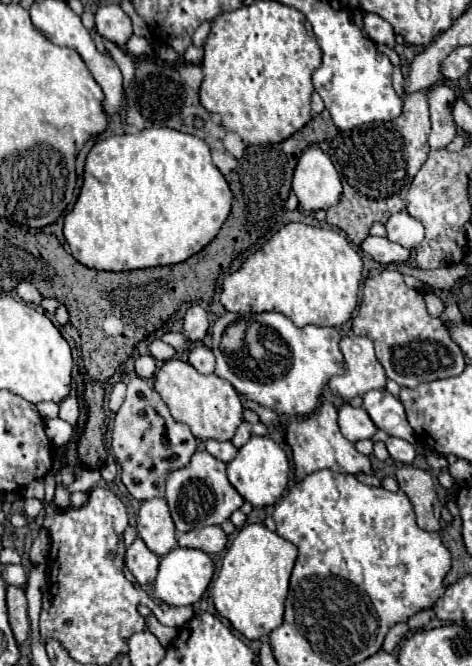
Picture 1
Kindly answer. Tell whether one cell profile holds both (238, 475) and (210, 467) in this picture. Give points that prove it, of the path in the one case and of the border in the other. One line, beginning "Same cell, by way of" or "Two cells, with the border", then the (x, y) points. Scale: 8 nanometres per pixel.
Two cells, with the border (227, 463), (229, 483), (236, 488), (238, 494), (245, 501)

